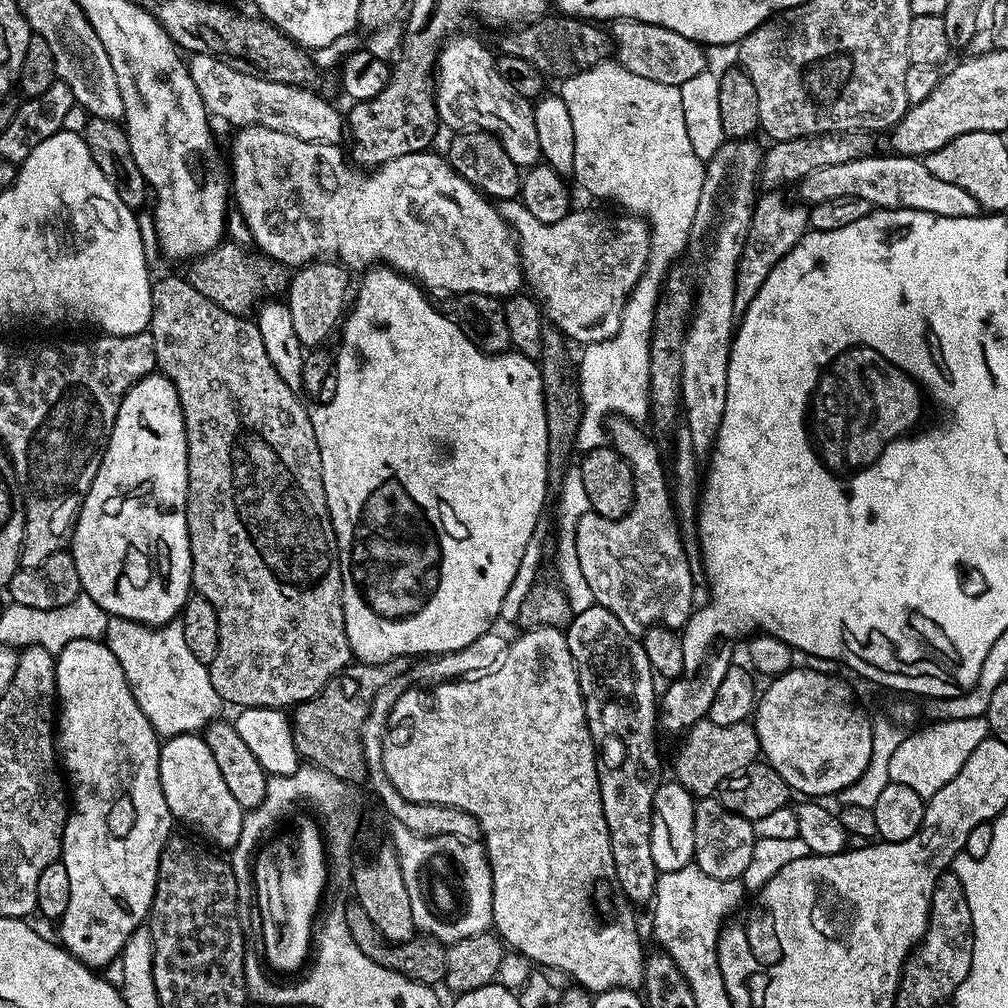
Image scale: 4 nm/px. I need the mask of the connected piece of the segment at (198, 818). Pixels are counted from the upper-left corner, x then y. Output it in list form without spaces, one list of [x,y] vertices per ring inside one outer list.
[[[199,735],[174,736],[161,743],[160,782],[166,806],[170,806],[177,821],[182,820],[197,828],[202,835],[209,836],[217,844],[217,849],[236,847],[246,812],[238,806],[238,802],[234,802],[234,794],[230,794],[226,782],[222,782],[218,762],[214,762],[214,754],[210,754],[210,746],[206,746]]]

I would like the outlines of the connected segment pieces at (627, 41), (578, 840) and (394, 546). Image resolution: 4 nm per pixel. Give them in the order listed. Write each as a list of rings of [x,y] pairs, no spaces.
[[[641,20],[615,21],[610,28],[610,40],[619,64],[642,78],[650,78],[650,82],[678,86],[682,82],[687,82],[689,78],[694,78],[694,74],[702,74],[706,70],[705,49],[701,45],[657,24],[647,24]]]
[[[530,628],[521,631],[521,636],[517,640],[513,639],[508,645],[508,651],[504,653],[503,660],[496,665],[490,672],[477,675],[475,678],[461,678],[459,680],[449,680],[446,684],[434,684],[431,686],[417,686],[415,688],[407,688],[402,694],[402,698],[398,698],[398,702],[394,702],[394,706],[388,715],[388,722],[383,729],[384,735],[384,753],[379,753],[378,759],[384,764],[384,772],[392,783],[393,790],[404,800],[416,804],[434,804],[442,807],[460,808],[464,814],[471,819],[480,823],[480,831],[482,833],[482,847],[488,858],[488,867],[492,877],[492,928],[497,936],[504,941],[505,945],[513,953],[520,953],[526,959],[530,960],[536,966],[558,966],[561,970],[571,976],[580,986],[587,989],[592,994],[602,992],[613,992],[616,988],[627,988],[636,990],[643,985],[644,982],[644,957],[646,948],[640,945],[640,932],[636,929],[636,916],[633,905],[627,896],[620,889],[620,883],[616,877],[616,867],[614,866],[614,854],[612,853],[612,836],[608,833],[608,823],[604,817],[604,807],[602,806],[602,794],[600,793],[600,770],[598,767],[598,749],[596,743],[592,741],[592,735],[588,729],[588,719],[586,718],[586,710],[584,709],[584,695],[580,689],[580,679],[576,673],[576,659],[572,656],[572,651],[568,648],[567,635],[558,628]]]
[[[372,266],[367,269],[366,275],[368,277],[361,282],[360,289],[357,292],[355,289],[356,305],[347,309],[347,319],[338,332],[340,349],[336,352],[334,367],[338,388],[334,398],[313,407],[310,415],[320,447],[328,513],[336,535],[336,549],[340,552],[346,638],[357,661],[384,664],[396,656],[420,658],[425,654],[439,654],[470,646],[474,638],[486,634],[493,627],[492,619],[495,621],[499,617],[502,598],[506,598],[506,590],[510,590],[510,582],[514,582],[514,574],[518,574],[522,554],[537,535],[536,523],[540,520],[544,499],[550,491],[548,431],[544,383],[537,361],[515,350],[499,354],[484,352],[471,335],[456,332],[452,325],[455,324],[453,317],[443,315],[439,307],[432,308],[431,302],[424,300],[425,289],[405,273],[391,266]]]

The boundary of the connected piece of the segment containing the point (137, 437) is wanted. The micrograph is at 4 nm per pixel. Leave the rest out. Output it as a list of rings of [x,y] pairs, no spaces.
[[[149,374],[143,376],[137,384],[131,384],[114,418],[112,433],[108,435],[108,444],[104,447],[104,457],[98,466],[98,474],[94,474],[94,482],[85,494],[80,505],[79,513],[74,521],[74,531],[70,536],[70,551],[74,558],[74,566],[78,566],[78,578],[83,595],[94,598],[98,606],[107,612],[109,617],[121,616],[139,624],[149,626],[163,626],[171,624],[184,611],[184,603],[193,591],[192,586],[192,555],[188,541],[188,527],[186,526],[186,502],[188,501],[188,443],[184,433],[184,415],[178,402],[178,394],[174,386],[163,374]]]

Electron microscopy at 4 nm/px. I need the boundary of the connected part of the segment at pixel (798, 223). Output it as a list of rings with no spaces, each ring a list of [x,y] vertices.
[[[768,190],[757,199],[754,209],[752,226],[744,243],[744,255],[740,258],[740,265],[736,271],[736,311],[744,313],[750,302],[758,294],[762,282],[798,246],[800,239],[806,235],[808,228],[808,208],[799,203],[787,204],[776,190]]]

